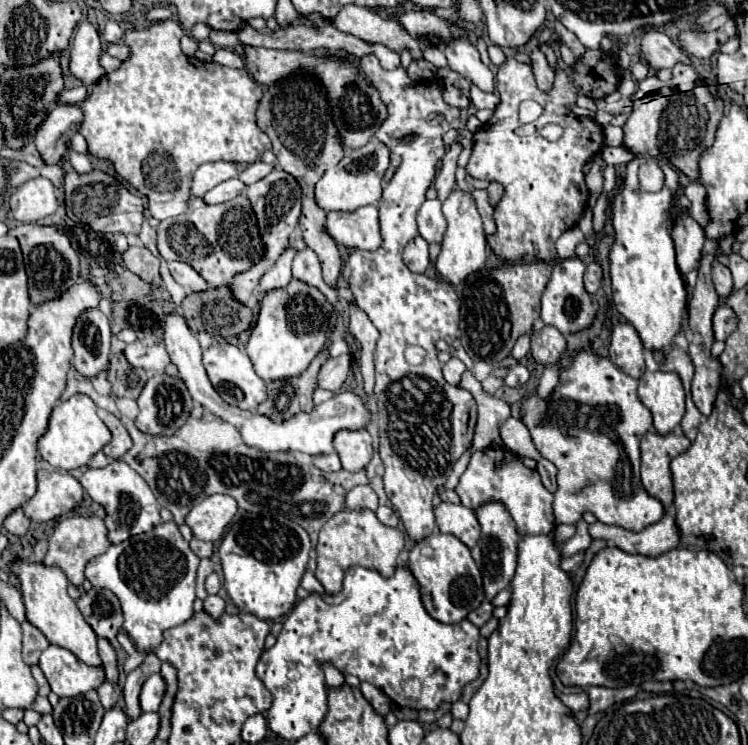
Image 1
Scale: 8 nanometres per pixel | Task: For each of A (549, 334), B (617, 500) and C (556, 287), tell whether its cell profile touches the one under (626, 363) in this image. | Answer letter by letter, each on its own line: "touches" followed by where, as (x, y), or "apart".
A: apart
B: touches (621, 369)
C: apart

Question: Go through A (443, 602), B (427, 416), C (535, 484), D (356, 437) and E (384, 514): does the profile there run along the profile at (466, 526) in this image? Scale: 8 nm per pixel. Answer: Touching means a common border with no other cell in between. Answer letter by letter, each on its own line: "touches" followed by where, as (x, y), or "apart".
A: touches (454, 536)
B: touches (434, 518)
C: touches (467, 506)
D: apart
E: apart

